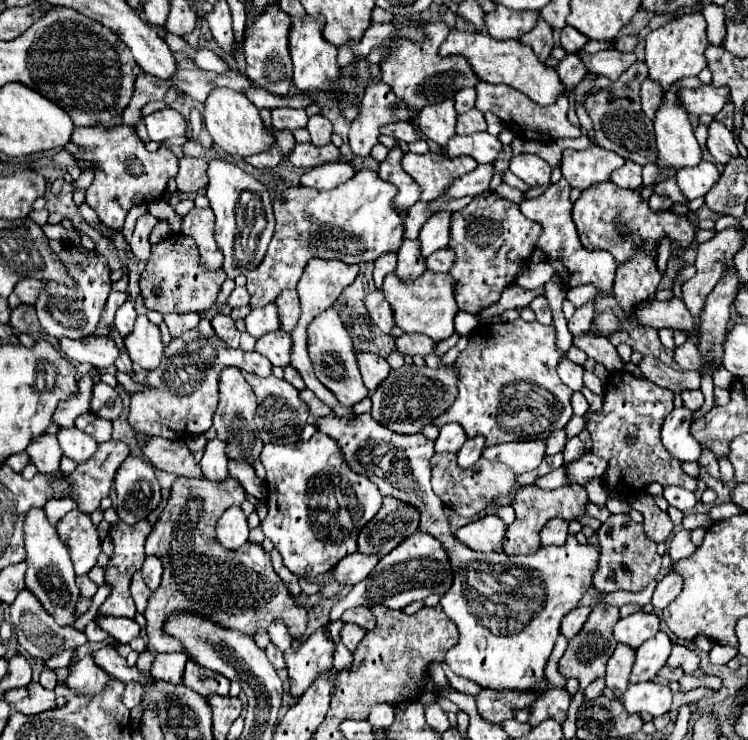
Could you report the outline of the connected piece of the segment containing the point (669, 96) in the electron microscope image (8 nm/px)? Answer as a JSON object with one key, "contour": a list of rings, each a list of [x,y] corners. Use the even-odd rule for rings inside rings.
{"contour":[[[693,77],[693,79],[681,79],[681,83],[677,83],[677,87],[673,87],[673,91],[665,91],[663,93],[663,101],[661,101],[661,107],[657,109],[655,113],[655,119],[653,119],[653,125],[655,125],[655,139],[657,139],[657,155],[659,155],[659,161],[657,165],[659,167],[675,167],[675,169],[681,169],[681,167],[693,167],[701,161],[701,149],[699,149],[699,143],[693,135],[693,127],[689,123],[689,115],[687,111],[681,107],[681,101],[679,101],[679,91],[685,89],[685,87],[699,87],[699,79]]]}

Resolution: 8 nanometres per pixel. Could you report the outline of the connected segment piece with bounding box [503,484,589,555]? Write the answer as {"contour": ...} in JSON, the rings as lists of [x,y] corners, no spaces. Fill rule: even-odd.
{"contour":[[[578,484],[568,485],[565,489],[543,490],[536,485],[524,486],[511,501],[517,519],[507,527],[505,539],[503,539],[503,551],[507,555],[519,555],[519,553],[535,553],[539,543],[539,531],[551,517],[563,517],[565,521],[571,521],[585,513],[585,503],[588,503],[588,495],[583,487]]]}

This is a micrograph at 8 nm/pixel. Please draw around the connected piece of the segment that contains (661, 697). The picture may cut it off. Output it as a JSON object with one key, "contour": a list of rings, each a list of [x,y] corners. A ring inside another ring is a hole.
{"contour":[[[645,681],[645,683],[629,685],[625,695],[621,697],[621,701],[623,701],[625,711],[629,711],[629,713],[647,711],[653,717],[657,717],[657,715],[663,715],[669,711],[671,697],[673,697],[673,693],[667,685]]]}

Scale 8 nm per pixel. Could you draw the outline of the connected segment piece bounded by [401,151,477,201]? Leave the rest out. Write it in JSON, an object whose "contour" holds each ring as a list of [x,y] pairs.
{"contour":[[[429,151],[425,155],[405,153],[401,165],[421,187],[421,201],[431,201],[441,197],[455,179],[473,171],[477,167],[477,161],[469,157],[447,159],[439,153]]]}

